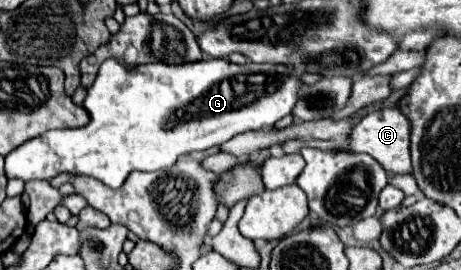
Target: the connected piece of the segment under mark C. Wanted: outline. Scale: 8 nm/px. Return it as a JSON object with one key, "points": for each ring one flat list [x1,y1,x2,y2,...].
{"points":[[386,108,382,112,368,114,354,126,350,134,350,150,370,154,388,174,412,174,410,120,398,108]]}

